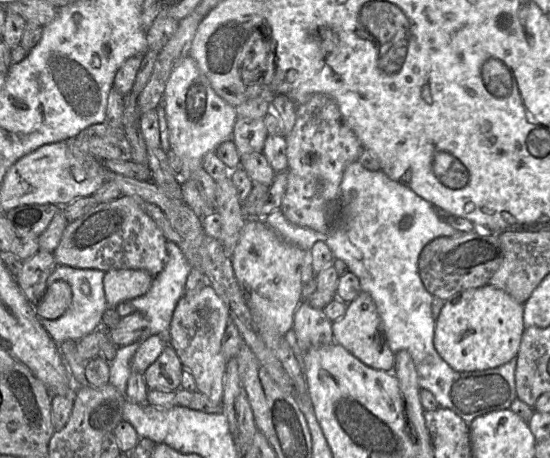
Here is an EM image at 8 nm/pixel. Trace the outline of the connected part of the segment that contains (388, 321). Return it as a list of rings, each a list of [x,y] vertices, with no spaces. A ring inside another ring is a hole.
[[[357,160],[351,162],[345,168],[342,182],[341,182],[340,193],[341,193],[341,202],[342,202],[341,217],[338,222],[337,228],[333,229],[331,232],[321,233],[307,227],[293,224],[286,219],[286,217],[283,215],[280,209],[272,211],[263,220],[266,223],[266,225],[269,226],[272,230],[274,230],[281,238],[297,245],[298,247],[302,248],[303,250],[307,252],[309,252],[309,250],[312,248],[315,242],[317,241],[324,242],[332,251],[333,256],[336,259],[340,259],[346,263],[346,265],[349,268],[349,271],[358,277],[360,281],[361,291],[368,293],[372,297],[377,307],[379,316],[383,322],[387,342],[389,344],[390,349],[393,351],[393,353],[397,353],[400,350],[407,350],[410,353],[417,371],[418,385],[420,389],[429,390],[434,395],[440,407],[452,410],[454,413],[460,416],[468,425],[470,425],[470,423],[479,416],[485,415],[492,411],[508,409],[510,405],[512,404],[512,402],[517,398],[516,386],[515,386],[516,357],[499,367],[490,368],[486,370],[479,370],[479,371],[458,372],[452,369],[441,358],[441,356],[438,354],[438,352],[436,351],[434,347],[434,332],[435,332],[436,319],[432,315],[433,296],[426,290],[426,288],[424,287],[422,283],[422,280],[420,278],[419,271],[418,271],[418,259],[424,246],[427,245],[432,240],[438,237],[454,236],[454,235],[457,235],[458,233],[468,233],[468,232],[458,232],[451,225],[442,221],[437,215],[436,209],[432,206],[432,204],[426,201],[425,199],[421,198],[420,196],[418,196],[409,187],[390,179],[382,170],[371,171],[366,169]]]

